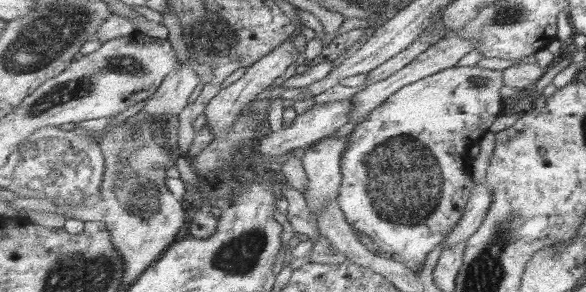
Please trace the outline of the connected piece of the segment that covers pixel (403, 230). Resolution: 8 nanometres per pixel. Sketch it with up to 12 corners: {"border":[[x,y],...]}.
{"border":[[448,68],[349,136],[337,202],[419,273],[463,218],[504,72]]}

